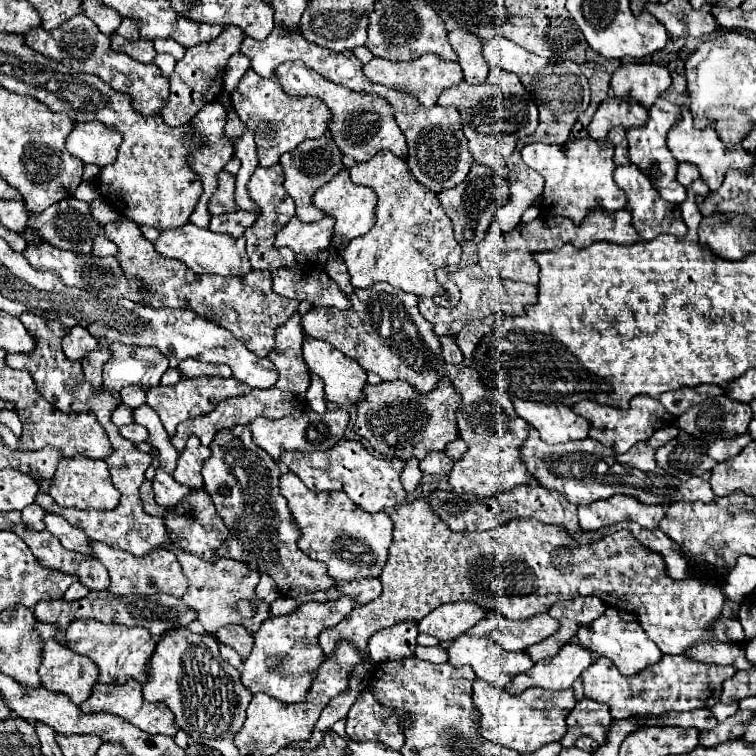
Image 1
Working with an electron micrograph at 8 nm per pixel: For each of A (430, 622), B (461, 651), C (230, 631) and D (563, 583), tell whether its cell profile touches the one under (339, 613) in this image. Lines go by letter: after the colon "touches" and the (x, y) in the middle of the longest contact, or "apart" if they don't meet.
A: apart
B: apart
C: touches (251, 648)
D: touches (328, 629)

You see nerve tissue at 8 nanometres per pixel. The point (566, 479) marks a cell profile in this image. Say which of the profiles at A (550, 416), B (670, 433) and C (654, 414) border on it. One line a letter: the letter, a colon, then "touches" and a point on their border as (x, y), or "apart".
A: touches (554, 443)
B: touches (650, 445)
C: touches (614, 449)

